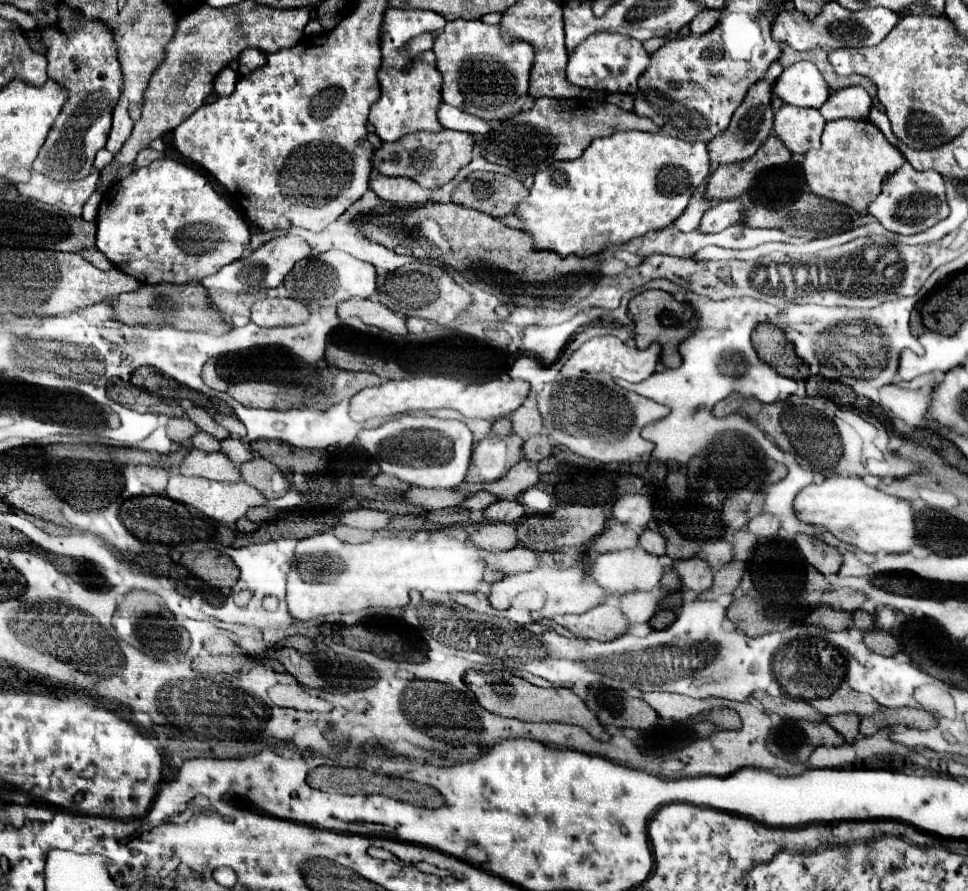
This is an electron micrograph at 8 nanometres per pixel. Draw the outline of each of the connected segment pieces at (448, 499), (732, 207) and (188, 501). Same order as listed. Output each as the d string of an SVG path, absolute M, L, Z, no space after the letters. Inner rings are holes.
M411 487L409 491L403 493L403 499L423 507L427 511L433 509L445 509L445 507L455 507L459 501L463 501L467 495L459 493L455 489L421 489L421 487Z
M739 199L721 201L721 203L717 203L705 211L699 231L703 231L703 233L723 231L729 225L739 223L743 219L743 213L745 213L745 205Z
M173 473L167 483L167 497L185 505L191 505L199 509L205 517L211 517L219 523L235 523L241 519L249 507L265 505L265 497L257 491L251 489L251 485L245 485L243 481L239 483L219 483L219 481L209 481L209 479L199 479L199 477L183 477L179 473Z

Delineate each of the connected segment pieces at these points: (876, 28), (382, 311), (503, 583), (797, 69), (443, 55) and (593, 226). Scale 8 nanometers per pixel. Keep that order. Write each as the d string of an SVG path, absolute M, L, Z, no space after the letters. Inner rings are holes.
M829 1L823 5L821 13L809 19L805 13L797 9L785 9L781 11L775 21L773 21L773 37L777 43L791 45L797 51L809 51L815 47L823 49L839 49L839 47L871 47L883 41L889 31L895 27L899 21L897 13L891 13L889 9L883 7L873 7L873 9L861 9L861 11L851 11L841 7L837 1Z
M347 299L343 305L337 307L337 313L339 317L359 317L363 323L367 325L373 325L373 327L379 327L391 335L407 335L407 325L405 325L405 319L391 311L389 307L385 307L383 303L379 301L373 301L373 299Z
M537 567L527 573L507 575L501 581L495 581L491 585L489 603L495 609L507 609L515 597L523 597L525 607L531 611L531 617L537 619L553 619L557 615L565 613L585 613L591 609L591 605L599 605L605 601L607 593L595 585L583 571L583 567L571 567L571 569L559 569L559 567Z
M801 61L783 69L773 85L773 95L789 105L819 109L829 97L829 87L815 65Z
M455 19L449 21L449 25L437 35L433 51L437 55L437 69L443 75L443 101L447 105L485 121L507 119L521 111L529 91L529 71L535 59L535 49L527 41L503 37L499 25L489 25L481 19Z
M617 131L609 137L595 139L579 159L557 161L549 169L539 171L529 197L517 209L517 217L527 223L525 231L533 233L537 249L551 249L561 257L571 253L587 257L607 249L611 243L627 243L651 229L671 225L685 211L691 195L707 175L709 157L705 143L687 143L663 133Z

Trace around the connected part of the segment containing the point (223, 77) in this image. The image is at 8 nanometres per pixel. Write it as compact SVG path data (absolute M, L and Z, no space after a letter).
M225 67L221 73L217 73L213 87L219 95L231 95L235 89L235 83L237 83L237 73L231 67Z

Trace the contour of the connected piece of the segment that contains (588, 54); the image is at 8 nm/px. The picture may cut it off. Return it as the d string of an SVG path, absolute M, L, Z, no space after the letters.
M597 33L583 41L575 53L569 55L567 63L567 81L581 89L610 93L635 93L637 77L647 69L649 53L633 37L623 37L615 33Z

